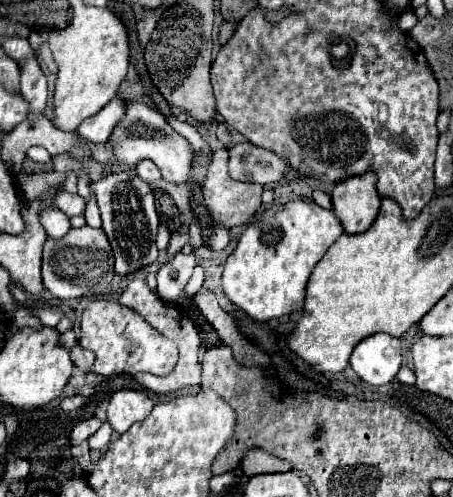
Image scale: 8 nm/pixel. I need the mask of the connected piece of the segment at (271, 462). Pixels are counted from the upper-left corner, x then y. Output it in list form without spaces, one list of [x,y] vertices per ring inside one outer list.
[[[251,449],[247,455],[241,459],[241,469],[245,475],[261,475],[261,473],[283,473],[291,471],[291,463],[283,461],[279,457],[273,457],[271,453],[263,449]]]

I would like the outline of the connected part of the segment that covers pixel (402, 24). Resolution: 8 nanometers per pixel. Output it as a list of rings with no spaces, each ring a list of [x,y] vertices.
[[[406,10],[401,13],[399,17],[397,17],[397,23],[395,23],[395,25],[397,25],[401,31],[409,31],[409,29],[411,29],[411,27],[413,27],[413,25],[415,25],[415,23],[418,21],[418,18],[414,13],[408,14],[408,12],[414,11]]]

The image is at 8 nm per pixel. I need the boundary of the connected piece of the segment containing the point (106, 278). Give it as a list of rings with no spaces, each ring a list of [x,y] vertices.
[[[89,225],[71,229],[63,239],[47,239],[43,243],[43,283],[57,299],[99,297],[107,291],[115,271],[111,245],[101,229]]]

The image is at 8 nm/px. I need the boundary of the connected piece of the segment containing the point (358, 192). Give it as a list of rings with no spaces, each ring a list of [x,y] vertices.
[[[369,171],[359,177],[341,181],[333,187],[331,193],[333,211],[339,217],[345,233],[349,235],[363,233],[375,221],[381,207],[381,197],[375,185],[377,177],[375,173]]]

